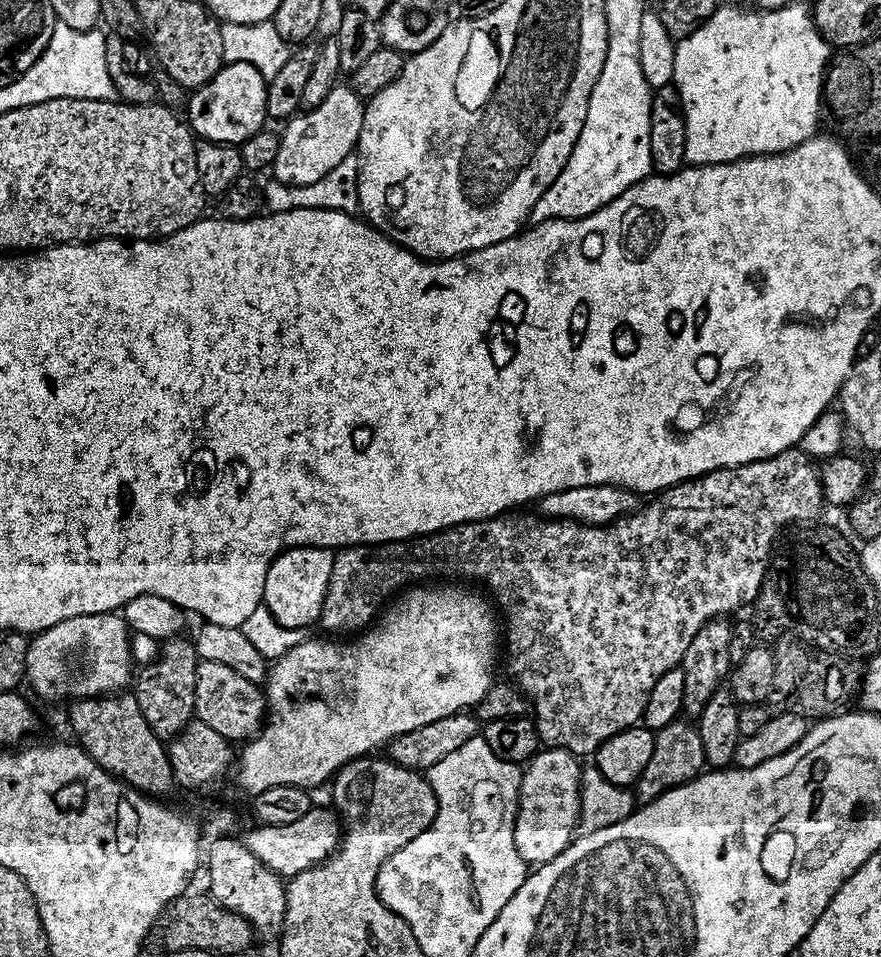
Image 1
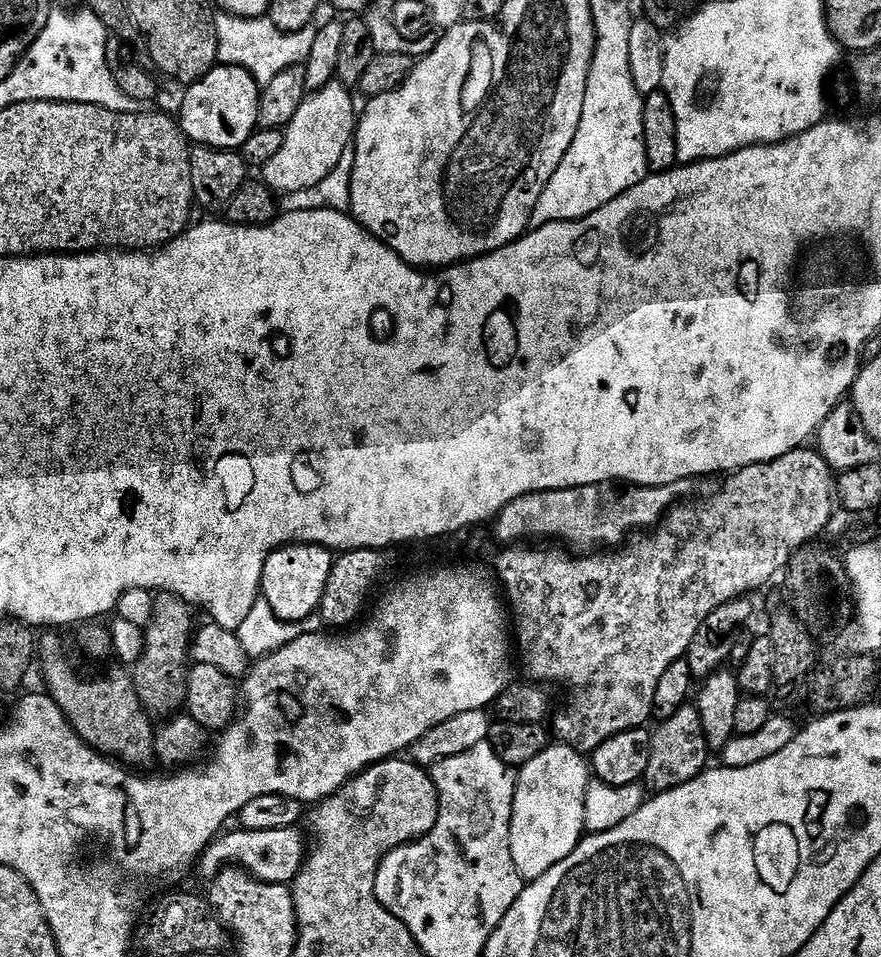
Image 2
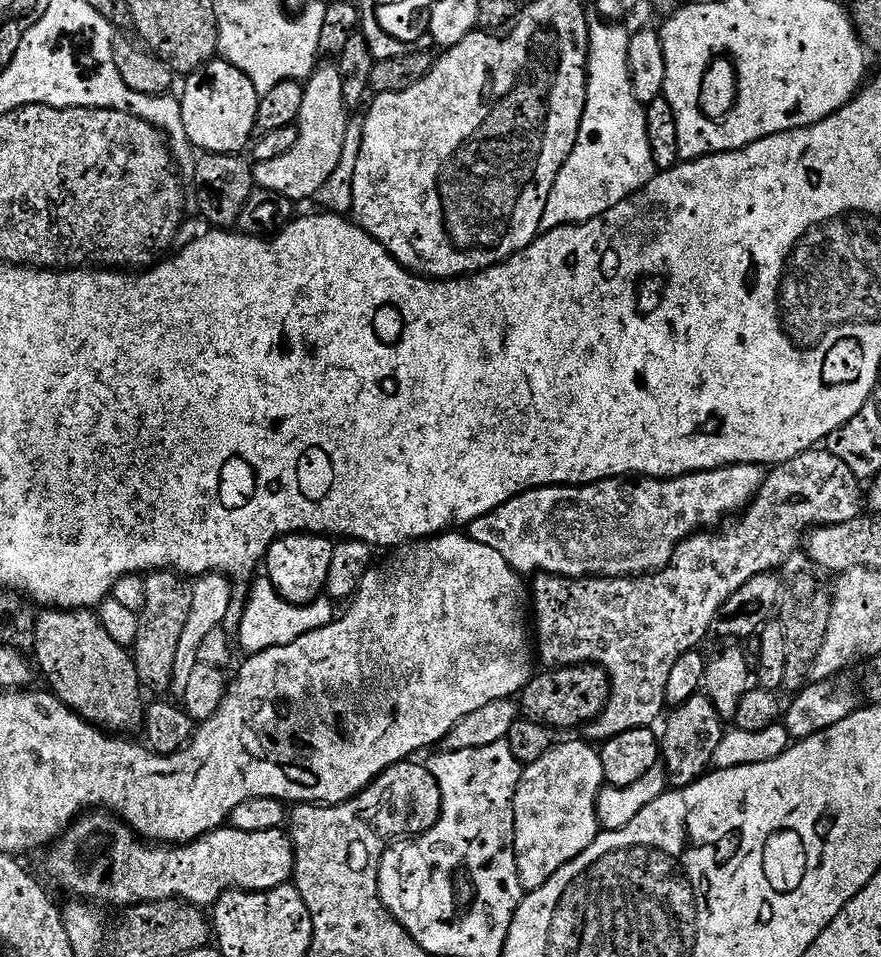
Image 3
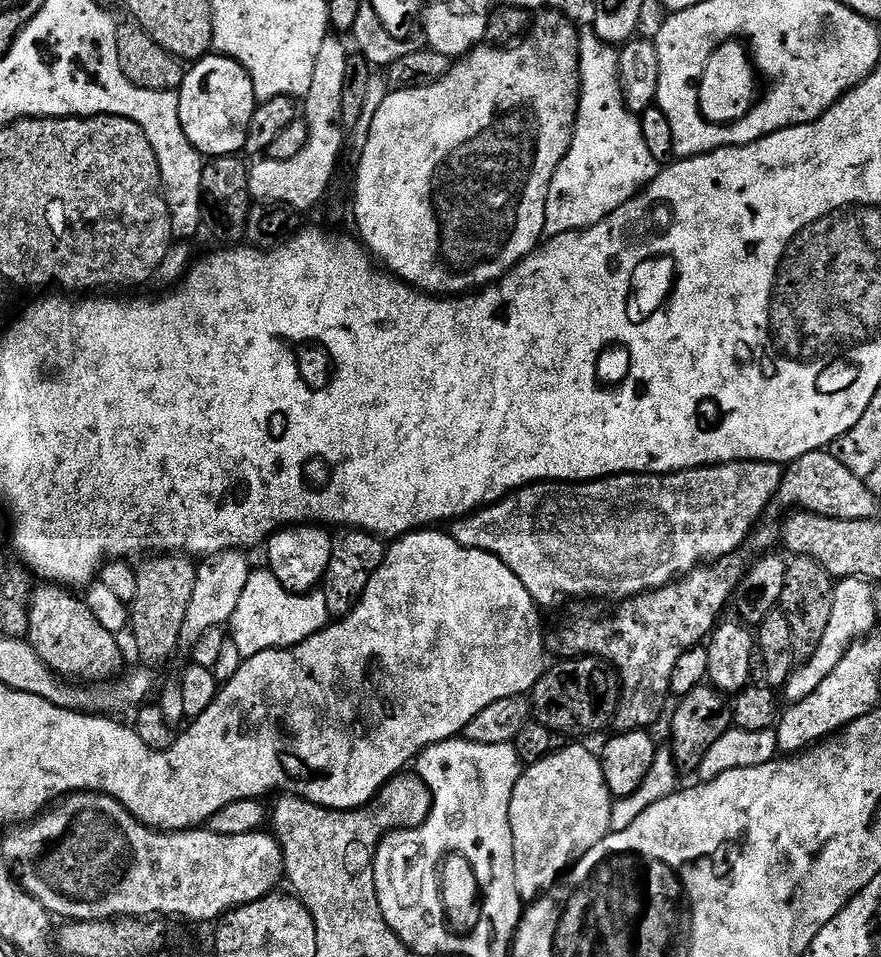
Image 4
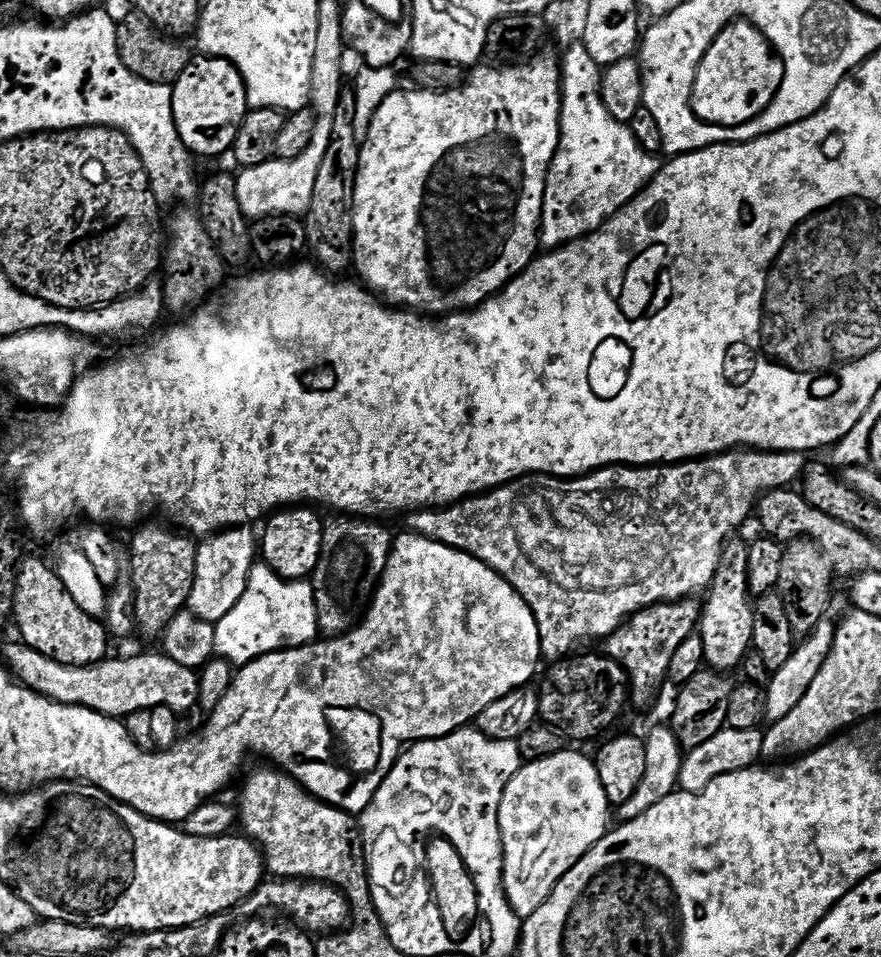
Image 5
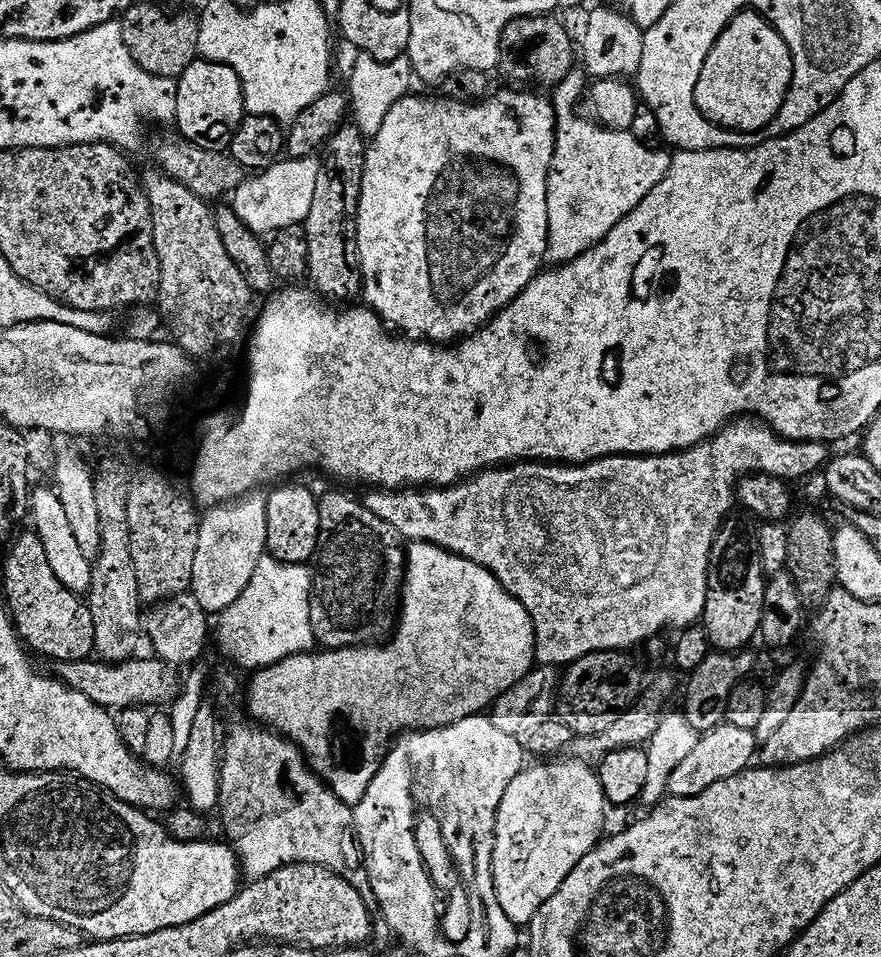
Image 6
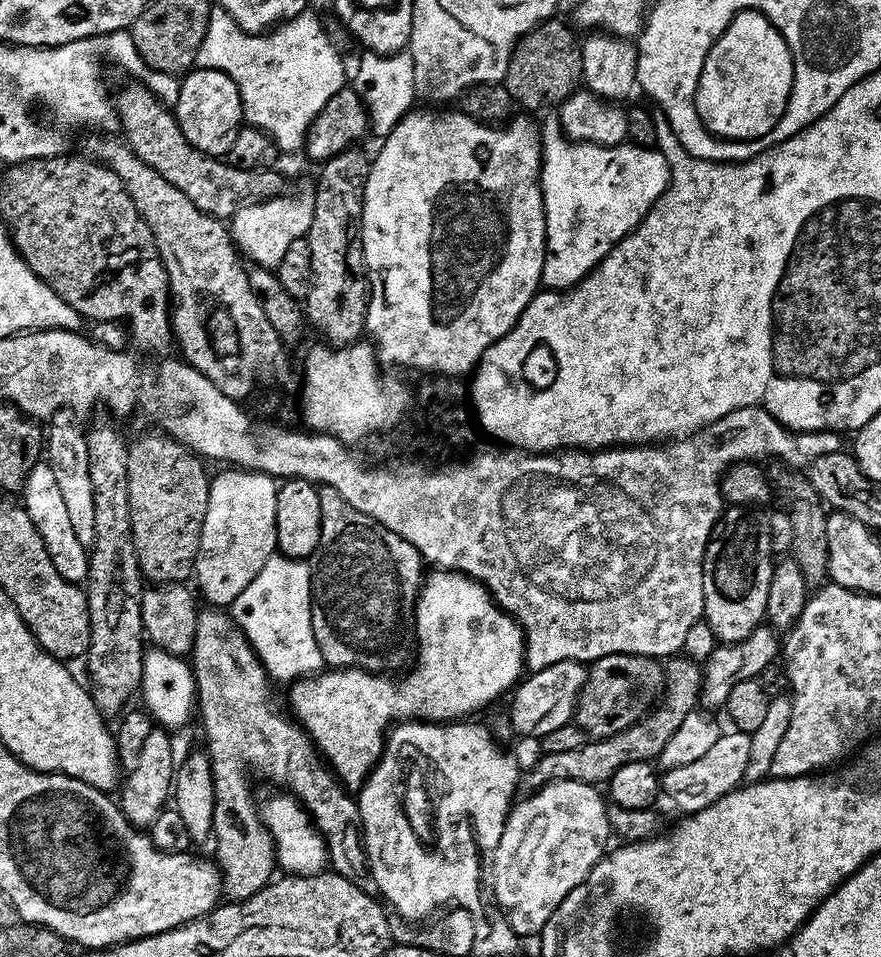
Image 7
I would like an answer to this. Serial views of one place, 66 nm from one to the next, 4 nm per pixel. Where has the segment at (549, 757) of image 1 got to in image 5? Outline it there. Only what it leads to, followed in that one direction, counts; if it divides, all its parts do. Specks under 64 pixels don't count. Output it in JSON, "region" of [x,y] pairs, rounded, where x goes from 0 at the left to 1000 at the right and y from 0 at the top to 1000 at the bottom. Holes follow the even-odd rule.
{"region":[[[641,784],[633,788],[624,788],[624,792],[600,794],[591,797],[588,809],[583,809],[583,813],[579,813],[579,817],[570,830],[568,870],[570,871],[572,880],[572,930],[581,950],[583,950],[587,957],[591,959],[598,959],[602,955],[606,955],[606,951],[611,951],[611,947],[615,947],[620,943],[620,938],[624,938],[629,926],[633,926],[633,922],[637,917],[639,917],[639,915],[642,914],[645,910],[647,910],[649,906],[652,906],[653,903],[655,903],[655,901],[657,901],[659,897],[692,867],[692,860],[690,861],[690,847],[692,847],[692,841],[688,834],[688,825],[683,825],[683,813],[679,813],[677,795],[671,789],[662,790],[658,786],[649,785],[650,784]]]}

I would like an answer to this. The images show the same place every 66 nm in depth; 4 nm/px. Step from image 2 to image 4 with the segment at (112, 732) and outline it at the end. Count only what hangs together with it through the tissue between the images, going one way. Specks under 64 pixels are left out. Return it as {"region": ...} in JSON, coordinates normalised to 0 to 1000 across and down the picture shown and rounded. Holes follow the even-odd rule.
{"region":[[[50,608],[44,611],[47,614],[37,613],[32,628],[32,641],[34,650],[32,651],[32,672],[39,675],[43,688],[52,692],[57,701],[66,706],[72,706],[78,713],[123,713],[133,705],[136,698],[136,673],[133,666],[107,642],[100,636],[99,630],[86,623],[81,623],[76,613]]]}

